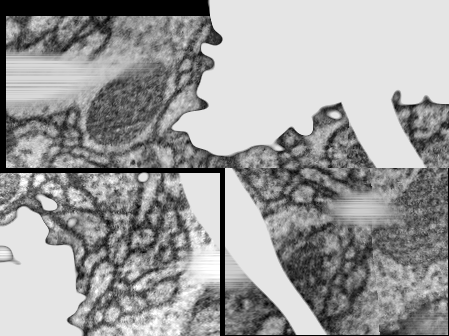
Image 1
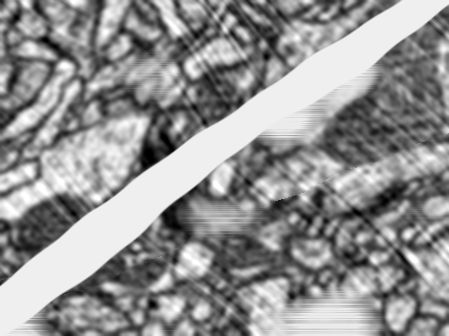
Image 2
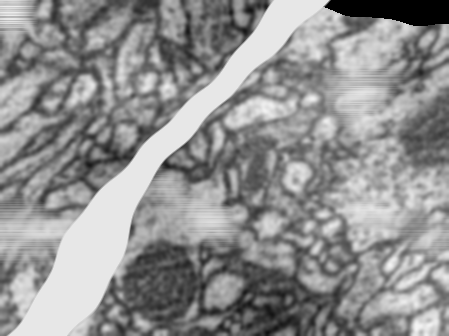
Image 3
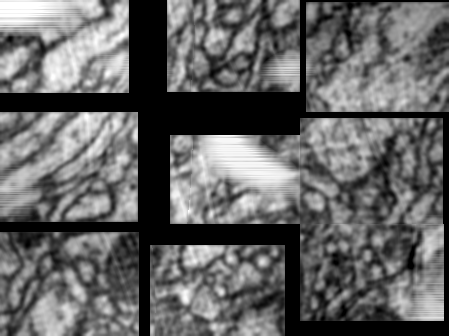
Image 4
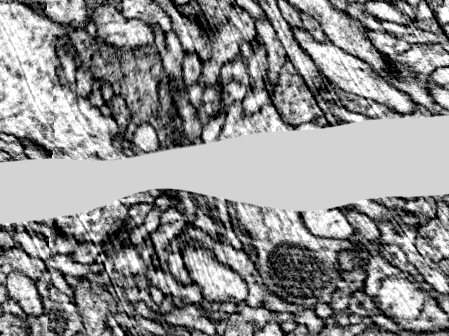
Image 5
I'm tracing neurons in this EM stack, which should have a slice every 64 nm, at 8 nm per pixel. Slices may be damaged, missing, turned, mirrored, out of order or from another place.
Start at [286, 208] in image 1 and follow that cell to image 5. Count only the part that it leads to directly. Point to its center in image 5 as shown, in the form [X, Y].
[108, 24]

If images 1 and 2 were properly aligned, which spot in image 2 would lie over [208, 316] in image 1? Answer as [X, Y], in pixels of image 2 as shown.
[168, 112]

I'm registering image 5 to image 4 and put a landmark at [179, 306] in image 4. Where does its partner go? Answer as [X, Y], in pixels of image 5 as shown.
[263, 333]

